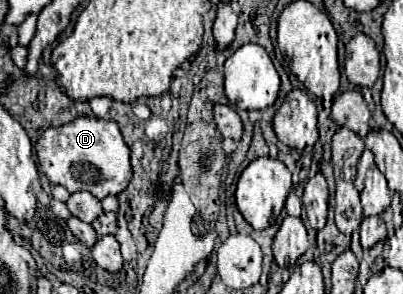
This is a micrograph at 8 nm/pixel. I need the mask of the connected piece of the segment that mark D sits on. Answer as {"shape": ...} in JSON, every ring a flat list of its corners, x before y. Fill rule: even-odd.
{"shape":[[77,116,63,126,47,128,41,132,35,152,39,166,49,182,65,186,71,194,87,190,95,198,103,200,109,194,117,196,119,192,123,192,131,180,129,146,123,140,119,124,113,120]]}

